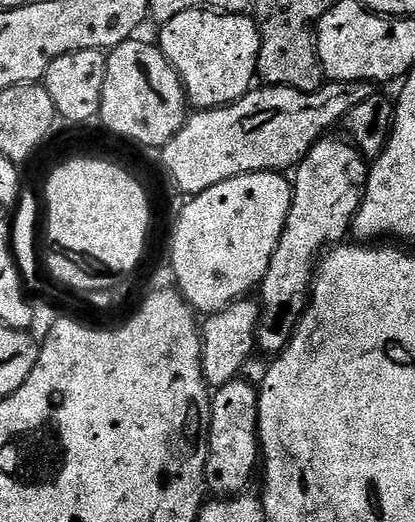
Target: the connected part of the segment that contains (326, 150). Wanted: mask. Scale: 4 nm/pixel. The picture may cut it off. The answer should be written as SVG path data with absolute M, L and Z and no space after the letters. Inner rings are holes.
M322 136L307 151L307 155L297 164L291 177L293 198L291 211L287 215L287 223L283 227L283 235L279 235L279 243L275 247L275 255L271 255L271 263L267 263L267 275L263 275L259 286L259 304L261 314L257 324L257 349L260 352L276 355L282 353L289 345L297 324L309 305L309 295L313 288L313 275L319 258L330 247L344 242L350 236L353 217L359 211L365 195L365 184L369 178L369 165L362 157L356 145L344 136Z

